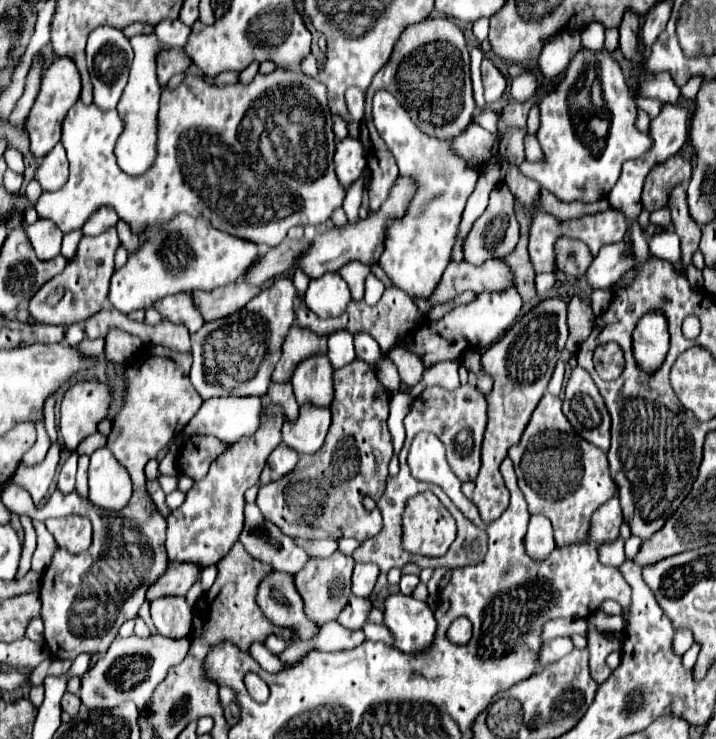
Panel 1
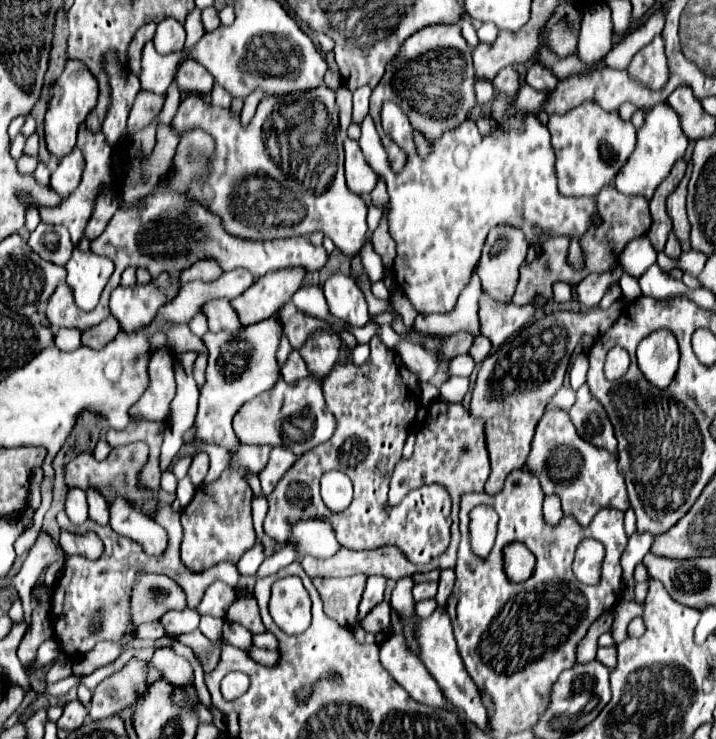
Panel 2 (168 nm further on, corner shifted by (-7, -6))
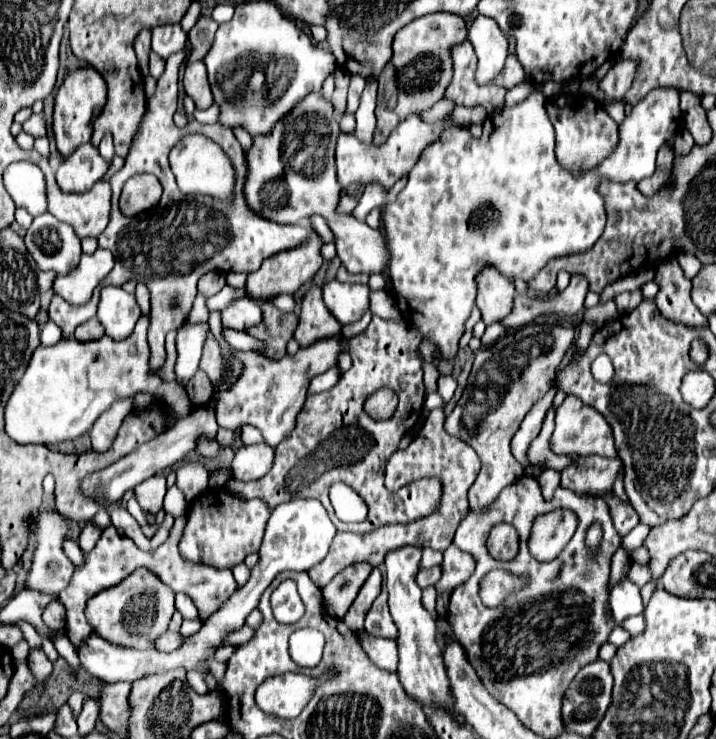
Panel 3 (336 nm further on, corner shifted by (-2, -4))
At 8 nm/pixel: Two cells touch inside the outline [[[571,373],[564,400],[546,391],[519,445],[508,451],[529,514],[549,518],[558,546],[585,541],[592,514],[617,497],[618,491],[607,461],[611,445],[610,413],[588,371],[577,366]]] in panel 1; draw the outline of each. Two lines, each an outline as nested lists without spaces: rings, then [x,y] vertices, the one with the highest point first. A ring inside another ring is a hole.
[[[577,366],[568,379],[568,384],[565,386],[565,397],[563,400],[563,413],[566,416],[572,429],[584,438],[591,442],[593,446],[601,448],[607,453],[611,445],[611,416],[605,406],[604,399],[601,398],[600,391],[597,389],[594,380],[588,371],[581,366]]]
[[[546,391],[524,429],[519,445],[508,451],[529,514],[544,515],[553,526],[556,545],[585,541],[596,509],[617,497],[607,453],[581,438],[563,413],[563,401]]]

